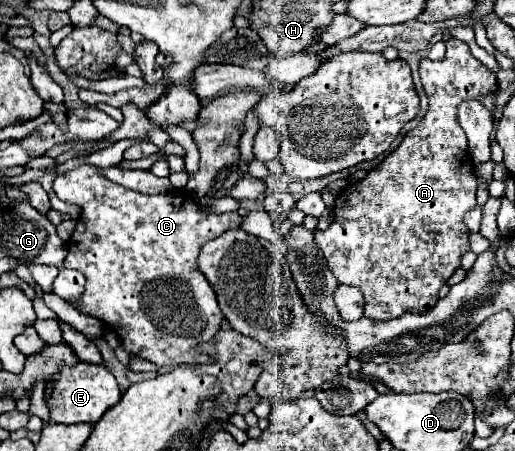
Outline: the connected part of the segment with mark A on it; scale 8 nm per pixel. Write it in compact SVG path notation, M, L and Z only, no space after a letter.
M448 38L446 40L446 56L444 60L440 62L432 62L428 58L422 58L420 62L420 78L422 78L422 86L428 94L428 112L426 116L422 118L422 122L412 128L406 138L402 140L402 144L384 158L384 162L372 170L364 180L360 182L352 182L348 184L338 196L336 196L336 206L334 206L334 220L332 224L324 230L324 232L316 232L314 234L314 242L318 244L318 248L324 252L326 260L328 260L328 266L330 270L334 272L336 280L340 284L350 284L350 286L358 286L366 298L366 306L364 306L364 316L372 318L372 320L390 320L390 318L398 318L402 316L404 312L428 312L436 302L438 302L438 292L440 288L444 286L444 282L454 274L454 270L460 266L460 256L470 250L470 244L468 244L468 228L464 226L462 218L464 214L474 208L476 204L476 186L478 186L478 180L474 176L474 164L470 160L470 154L468 154L468 146L466 146L466 134L462 132L460 124L458 124L458 118L456 118L456 108L462 100L478 100L480 96L484 94L492 94L498 90L498 84L496 84L496 74L492 70L488 70L480 60L476 60L472 54L470 54L470 48L466 42L460 42L456 38Z

